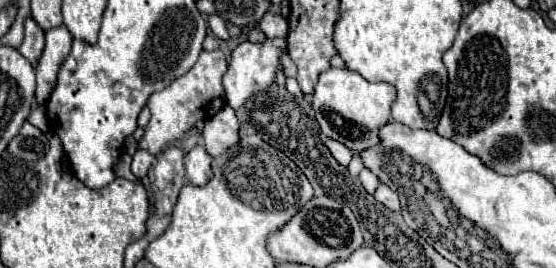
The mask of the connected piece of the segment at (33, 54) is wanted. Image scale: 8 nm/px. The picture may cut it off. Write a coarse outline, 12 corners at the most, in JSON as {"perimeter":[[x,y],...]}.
{"perimeter":[[32,17],[24,21],[18,51],[36,65],[44,51],[44,31]]}

